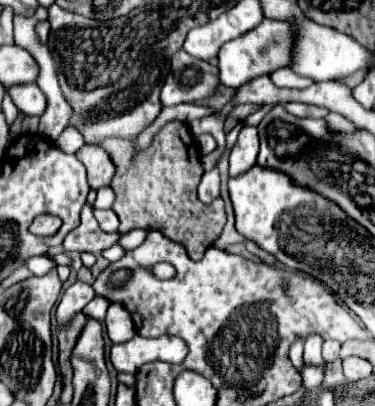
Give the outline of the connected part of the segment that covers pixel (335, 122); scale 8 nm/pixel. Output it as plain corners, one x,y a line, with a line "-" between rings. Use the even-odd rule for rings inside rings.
329,112
325,116
325,122
327,122
327,128
331,132
355,132
357,130
353,122
349,122
345,116
341,116
337,112

